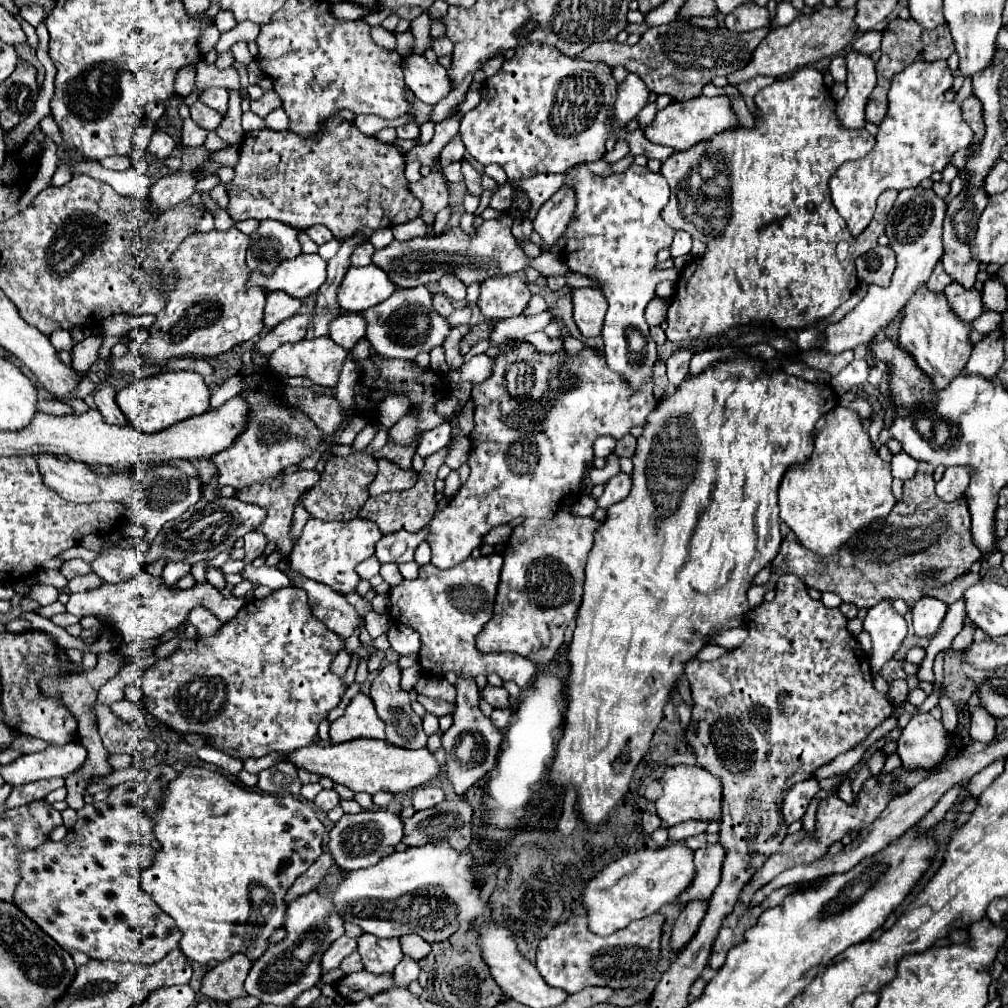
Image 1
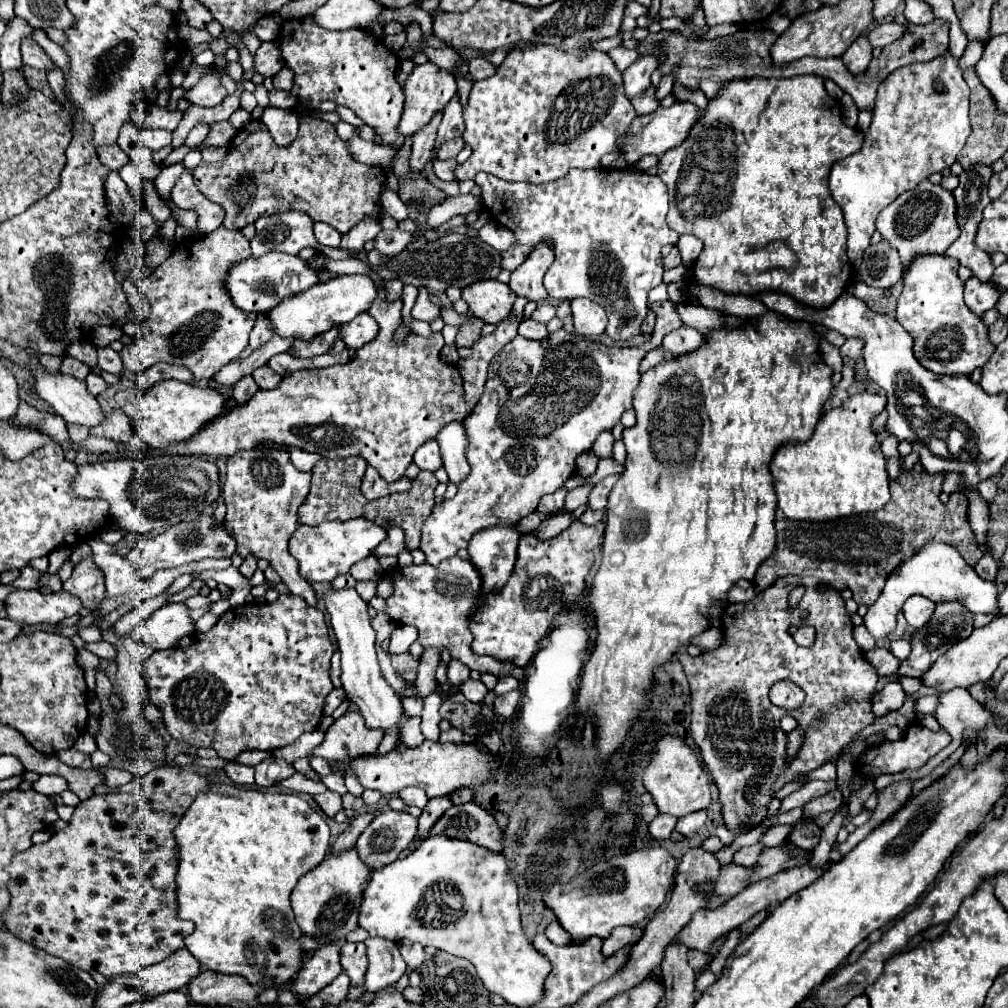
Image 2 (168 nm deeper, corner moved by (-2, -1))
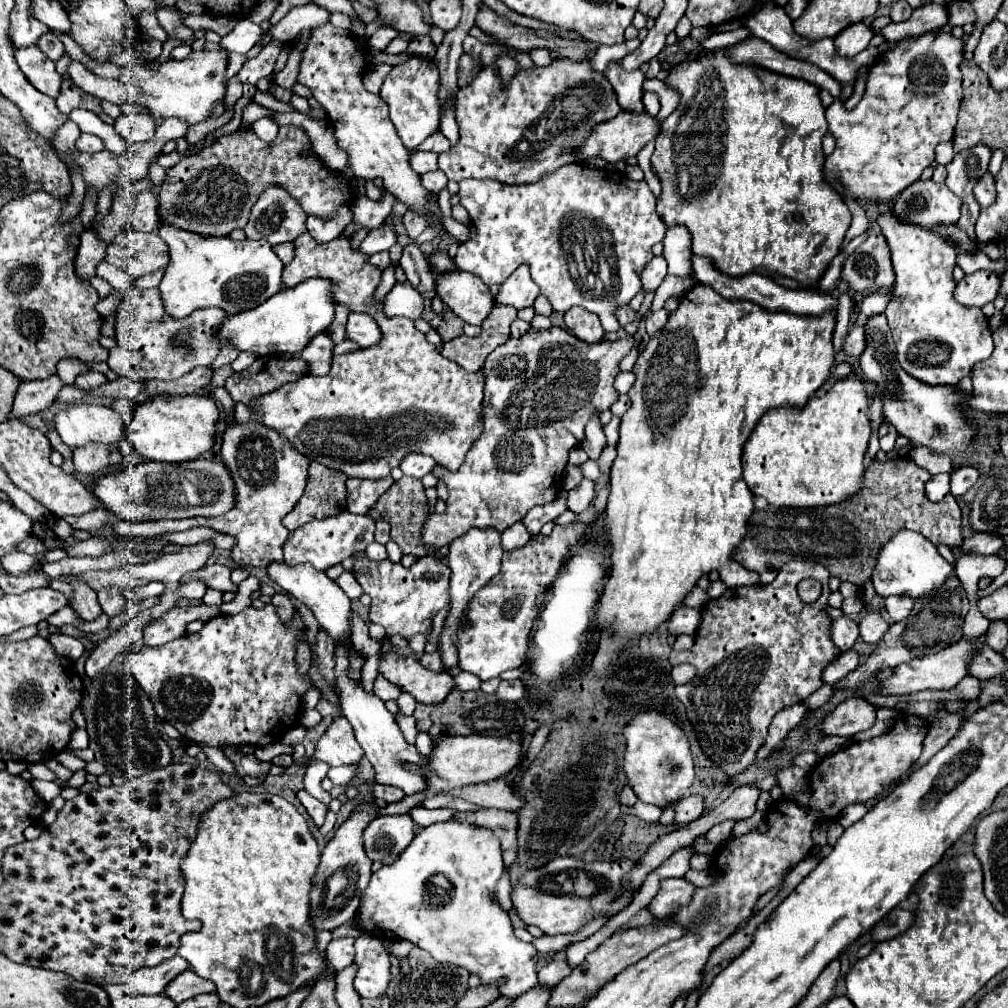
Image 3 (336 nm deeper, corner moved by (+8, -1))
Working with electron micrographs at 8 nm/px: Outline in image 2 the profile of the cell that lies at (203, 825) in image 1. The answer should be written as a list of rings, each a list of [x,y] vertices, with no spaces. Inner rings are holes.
[[[212,784],[208,794],[200,794],[194,804],[188,808],[188,812],[184,814],[184,818],[180,820],[180,824],[174,830],[174,838],[180,846],[180,866],[178,866],[178,874],[176,874],[176,882],[178,882],[178,916],[184,920],[192,920],[196,924],[196,930],[186,938],[186,948],[190,950],[190,954],[208,970],[218,972],[218,974],[238,974],[244,976],[248,980],[248,984],[252,986],[260,986],[260,982],[266,982],[268,978],[276,978],[276,982],[288,984],[302,968],[302,960],[304,960],[304,950],[300,946],[300,936],[302,930],[298,928],[296,920],[294,920],[294,912],[290,908],[290,892],[294,888],[294,884],[298,882],[300,876],[304,876],[308,870],[312,870],[314,866],[318,866],[324,856],[328,854],[328,838],[330,838],[330,830],[328,824],[324,822],[324,818],[310,808],[310,804],[306,800],[302,800],[298,794],[276,794],[276,792],[260,792],[260,790],[250,790],[250,788],[240,788],[234,784]]]

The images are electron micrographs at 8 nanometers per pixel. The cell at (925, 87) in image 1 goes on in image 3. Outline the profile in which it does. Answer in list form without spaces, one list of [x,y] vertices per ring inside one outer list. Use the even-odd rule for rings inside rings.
[[[926,32],[918,38],[908,38],[908,40],[902,40],[900,46],[892,52],[884,52],[882,56],[878,56],[878,60],[874,62],[870,74],[868,74],[868,82],[866,82],[866,92],[864,92],[864,98],[860,100],[860,104],[848,112],[844,108],[844,104],[840,100],[834,100],[828,108],[826,108],[826,118],[828,118],[828,124],[836,138],[836,150],[826,158],[826,164],[824,164],[824,180],[842,196],[850,196],[858,202],[858,206],[862,210],[868,210],[872,202],[876,204],[882,204],[882,202],[892,202],[906,186],[910,186],[912,182],[920,180],[920,174],[924,168],[928,168],[932,162],[934,162],[934,150],[940,142],[950,142],[952,136],[954,136],[954,126],[956,126],[956,118],[958,118],[958,108],[960,108],[960,100],[962,100],[962,76],[960,76],[960,62],[962,62],[962,40],[960,38],[954,38],[952,34],[932,34],[932,32]]]

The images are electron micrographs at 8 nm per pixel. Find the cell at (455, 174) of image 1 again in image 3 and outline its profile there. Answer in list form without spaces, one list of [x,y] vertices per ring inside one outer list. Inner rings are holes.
[[[416,150],[416,152],[414,152],[414,156],[410,158],[410,166],[412,166],[418,174],[434,172],[434,170],[438,170],[438,154]]]

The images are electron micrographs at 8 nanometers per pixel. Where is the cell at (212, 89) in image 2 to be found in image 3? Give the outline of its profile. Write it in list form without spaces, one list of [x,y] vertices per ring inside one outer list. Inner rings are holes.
[[[192,52],[186,60],[168,60],[158,70],[152,70],[148,64],[128,64],[124,66],[122,82],[136,84],[142,94],[138,94],[132,104],[140,104],[148,108],[148,112],[156,118],[182,118],[186,122],[202,122],[210,116],[212,106],[218,100],[224,100],[224,76],[226,76],[228,52]]]

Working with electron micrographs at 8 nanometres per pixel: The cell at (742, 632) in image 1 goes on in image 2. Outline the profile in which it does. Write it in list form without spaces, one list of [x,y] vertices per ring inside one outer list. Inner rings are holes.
[[[708,628],[706,632],[692,638],[692,644],[700,646],[702,650],[712,650],[722,642],[722,630],[720,628]]]

